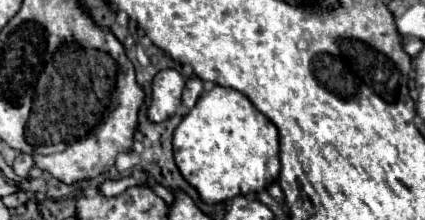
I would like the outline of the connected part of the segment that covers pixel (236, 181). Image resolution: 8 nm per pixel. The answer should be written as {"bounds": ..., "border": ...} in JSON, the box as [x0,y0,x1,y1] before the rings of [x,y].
{"bounds":[172,86,280,204],"border":[[[214,86],[210,92],[204,92],[176,126],[172,145],[182,176],[196,188],[206,204],[268,188],[280,174],[276,126],[258,112],[244,94],[232,88]]]}

